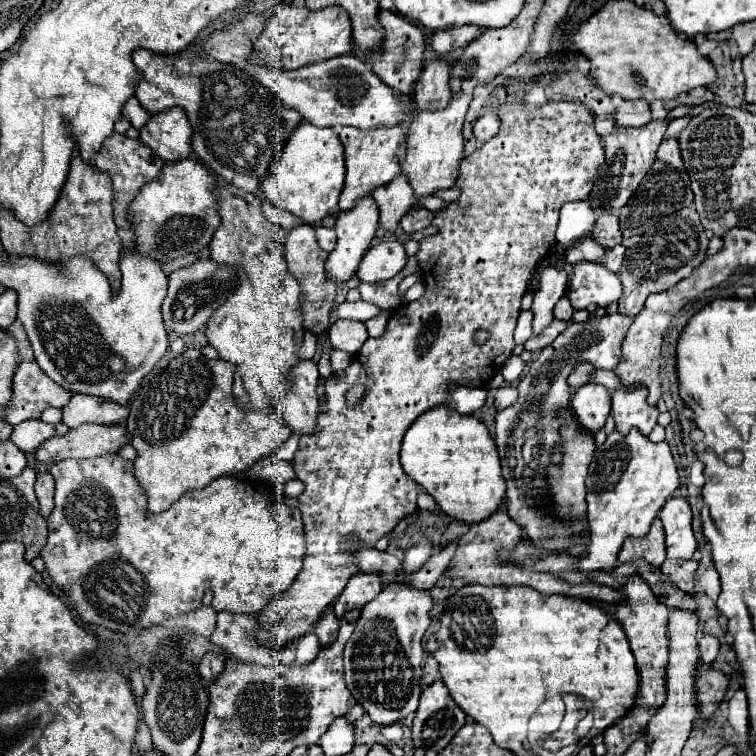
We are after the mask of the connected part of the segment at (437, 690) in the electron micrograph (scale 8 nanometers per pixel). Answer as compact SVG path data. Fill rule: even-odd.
M437 677L437 681L421 693L413 719L413 747L441 751L465 725L465 719L467 715L449 697L441 677Z

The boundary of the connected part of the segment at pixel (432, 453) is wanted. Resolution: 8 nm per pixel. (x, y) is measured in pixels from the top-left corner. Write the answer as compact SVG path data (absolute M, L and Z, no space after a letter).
M433 407L407 429L401 447L401 465L435 499L439 509L459 523L481 523L499 511L505 499L501 463L487 427L479 419L461 415L451 407Z

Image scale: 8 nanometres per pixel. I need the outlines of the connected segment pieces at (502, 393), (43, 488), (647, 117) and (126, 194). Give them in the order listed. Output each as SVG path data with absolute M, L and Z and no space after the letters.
M501 387L495 395L495 409L505 409L509 407L511 403L517 401L517 389L515 387Z
M39 473L35 481L35 493L39 501L39 515L43 519L47 519L47 515L53 511L53 489L55 489L55 481L51 473Z
M623 101L619 109L613 111L613 121L619 127L643 127L651 121L651 111L647 101Z
M113 133L113 137L109 137L103 145L103 149L97 153L95 157L95 167L101 173L107 173L113 181L113 217L115 217L115 225L119 229L131 229L129 221L127 221L127 209L131 205L131 201L135 199L135 195L139 193L139 189L149 183L151 179L155 179L163 167L163 159L149 151L147 145L143 145L139 139L127 139L125 135Z

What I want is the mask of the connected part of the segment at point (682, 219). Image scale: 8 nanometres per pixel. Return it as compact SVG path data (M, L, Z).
M681 209L673 215L667 215L657 223L655 233L641 237L637 245L631 245L625 253L619 277L623 283L623 295L619 299L619 313L635 317L643 305L645 299L651 293L661 293L673 285L677 285L681 279L689 277L695 267L699 267L705 261L707 253L707 235L701 227L699 215L695 209Z

